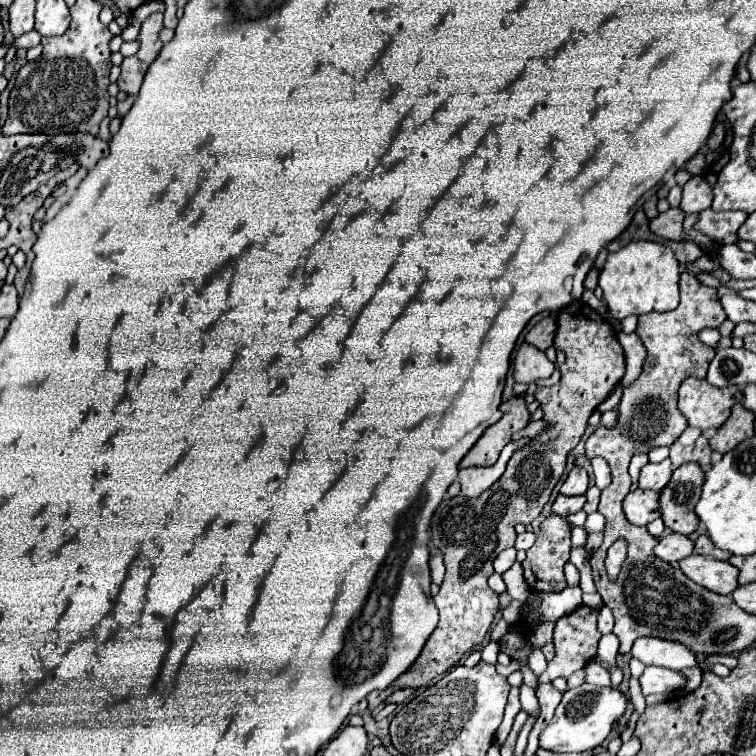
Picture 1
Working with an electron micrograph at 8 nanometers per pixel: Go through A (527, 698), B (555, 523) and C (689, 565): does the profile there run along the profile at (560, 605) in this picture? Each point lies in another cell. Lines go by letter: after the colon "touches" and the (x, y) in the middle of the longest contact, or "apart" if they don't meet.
A: apart
B: touches (548, 591)
C: apart

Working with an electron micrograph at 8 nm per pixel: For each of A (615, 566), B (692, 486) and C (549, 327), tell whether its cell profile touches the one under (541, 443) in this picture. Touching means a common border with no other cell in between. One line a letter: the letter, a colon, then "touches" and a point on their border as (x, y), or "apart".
A: apart
B: apart
C: touches (555, 332)

